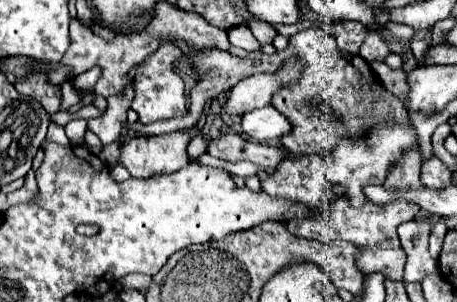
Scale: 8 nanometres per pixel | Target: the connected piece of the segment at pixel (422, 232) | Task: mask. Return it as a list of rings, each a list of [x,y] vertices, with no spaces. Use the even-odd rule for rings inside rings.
[[[407,221],[399,227],[399,239],[407,253],[407,265],[405,265],[405,277],[403,281],[421,281],[425,275],[439,273],[437,261],[431,259],[427,251],[427,239],[431,233],[431,221]]]

